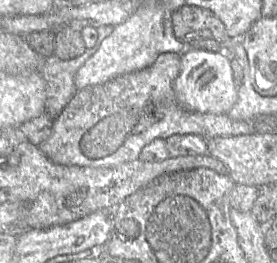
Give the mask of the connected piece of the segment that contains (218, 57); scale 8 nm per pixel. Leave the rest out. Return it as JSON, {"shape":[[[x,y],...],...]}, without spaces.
{"shape":[[[186,48],[181,54],[181,69],[173,84],[179,104],[199,113],[228,114],[238,98],[230,60],[220,52]]]}

